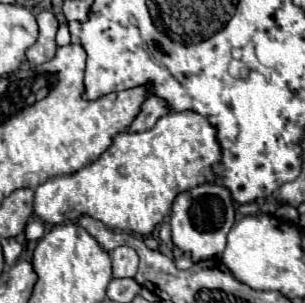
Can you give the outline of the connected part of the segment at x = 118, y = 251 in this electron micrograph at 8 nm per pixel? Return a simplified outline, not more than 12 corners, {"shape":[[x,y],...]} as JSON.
{"shape":[[132,247],[110,251],[116,277],[134,277],[138,253]]}

